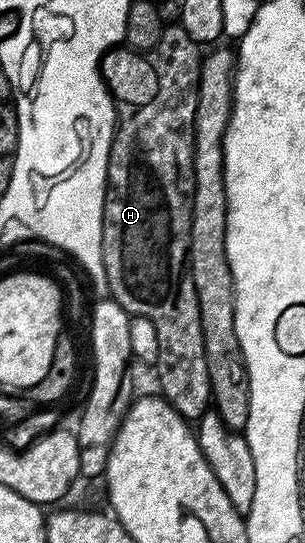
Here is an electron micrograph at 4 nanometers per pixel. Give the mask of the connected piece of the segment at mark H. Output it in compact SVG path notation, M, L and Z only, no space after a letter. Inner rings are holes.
M181 26L163 27L160 34L160 42L156 42L154 48L150 48L147 52L136 52L129 46L115 46L110 49L102 58L100 65L102 69L102 81L106 83L110 90L110 95L114 97L114 115L116 123L114 125L114 141L110 147L110 157L108 158L108 174L106 175L106 205L104 206L104 214L102 215L102 257L104 258L104 270L106 271L106 284L110 288L109 295L117 300L119 306L124 311L134 316L143 316L148 318L148 322L152 322L152 326L156 326L156 339L160 341L160 354L158 355L157 369L160 376L160 386L162 387L161 397L169 402L178 413L182 415L183 420L187 422L197 422L211 407L210 399L210 379L208 378L208 358L204 354L204 330L200 326L200 306L196 298L196 290L194 283L188 271L188 257L190 255L190 223L192 222L192 202L194 201L194 119L196 118L196 102L198 101L198 79L200 78L200 70L202 69L203 49L192 38L188 38L188 30L184 30Z

